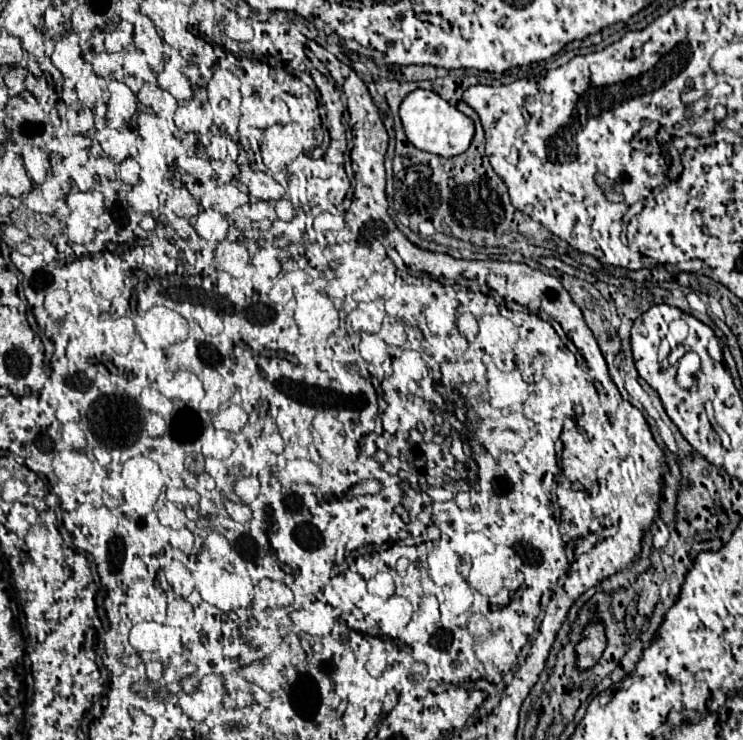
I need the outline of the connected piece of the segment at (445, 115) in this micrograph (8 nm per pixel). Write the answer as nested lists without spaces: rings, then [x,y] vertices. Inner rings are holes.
[[[418,88],[418,90],[410,92],[400,104],[400,120],[404,124],[404,132],[406,132],[408,140],[418,150],[438,154],[444,158],[466,152],[472,142],[472,136],[474,136],[474,122],[466,114],[462,114],[454,106],[450,106],[446,100],[442,100],[432,90]]]

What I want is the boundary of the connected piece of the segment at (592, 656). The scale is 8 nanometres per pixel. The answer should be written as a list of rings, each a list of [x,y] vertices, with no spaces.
[[[602,622],[590,624],[586,628],[584,640],[576,646],[576,664],[578,664],[578,668],[584,670],[584,668],[594,666],[604,648],[606,648],[606,636],[604,636]]]

